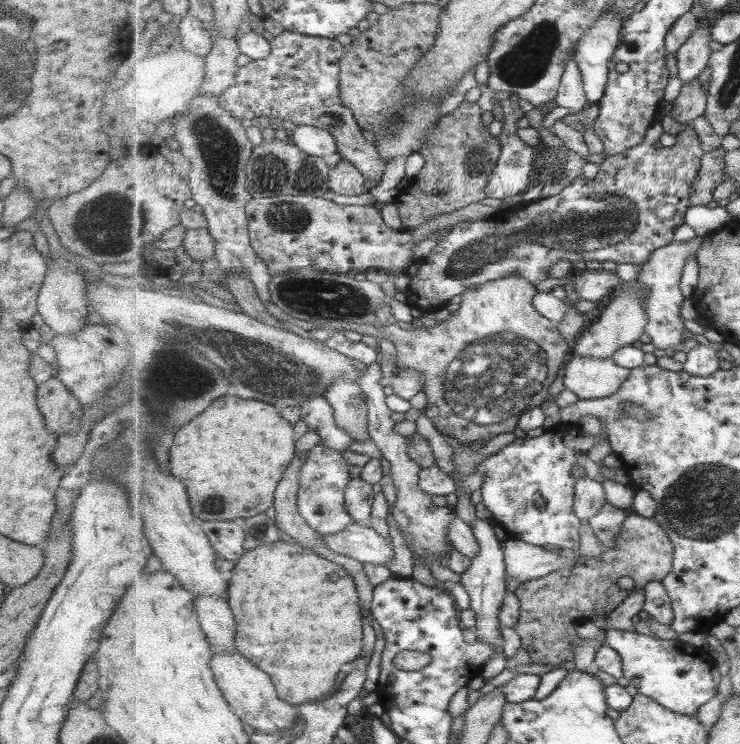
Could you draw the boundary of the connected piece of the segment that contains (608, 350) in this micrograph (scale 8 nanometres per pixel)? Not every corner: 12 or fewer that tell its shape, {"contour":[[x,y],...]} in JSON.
{"contour":[[643,293],[615,296],[574,356],[611,358],[646,332]]}

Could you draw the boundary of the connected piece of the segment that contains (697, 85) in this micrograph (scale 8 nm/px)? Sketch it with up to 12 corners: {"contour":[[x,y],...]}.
{"contour":[[701,80],[684,83],[666,110],[675,122],[693,125],[706,114]]}

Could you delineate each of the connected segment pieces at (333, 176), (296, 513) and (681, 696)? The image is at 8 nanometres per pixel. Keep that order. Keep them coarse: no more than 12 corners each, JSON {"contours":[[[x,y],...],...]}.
{"contours":[[[341,160],[330,171],[330,190],[359,196],[369,192],[357,167]],[[309,455],[296,457],[276,492],[277,525],[297,543],[339,563],[355,578],[363,616],[375,588],[363,562],[331,550],[298,507]],[[633,630],[605,644],[641,694],[696,716],[718,695],[708,649]]]}

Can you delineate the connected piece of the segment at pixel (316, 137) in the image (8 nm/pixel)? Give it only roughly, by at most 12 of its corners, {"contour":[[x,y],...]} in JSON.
{"contour":[[299,125],[293,144],[310,156],[338,154],[335,136],[315,126]]}

